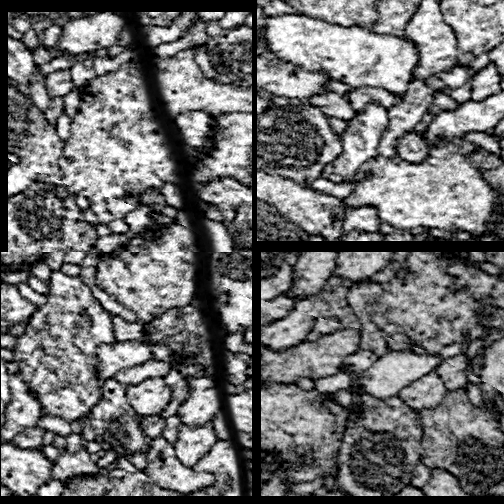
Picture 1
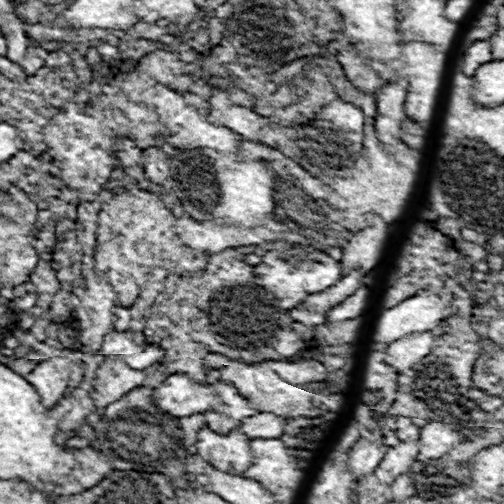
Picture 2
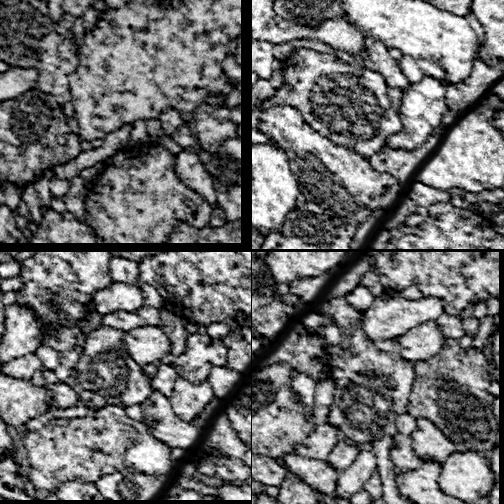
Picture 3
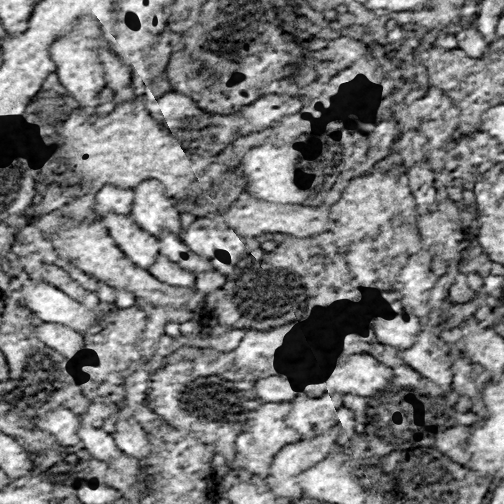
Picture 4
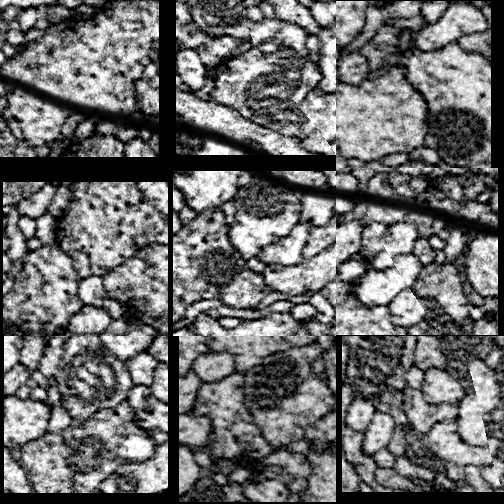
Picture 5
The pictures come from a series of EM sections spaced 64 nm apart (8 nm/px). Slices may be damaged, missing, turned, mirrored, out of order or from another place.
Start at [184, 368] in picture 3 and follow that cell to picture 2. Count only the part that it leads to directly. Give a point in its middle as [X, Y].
[235, 408]

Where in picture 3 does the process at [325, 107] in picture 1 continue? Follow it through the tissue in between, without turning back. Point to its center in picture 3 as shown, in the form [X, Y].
[378, 60]

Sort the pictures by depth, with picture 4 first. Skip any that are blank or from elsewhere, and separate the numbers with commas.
4, 2, 5, 3, 1

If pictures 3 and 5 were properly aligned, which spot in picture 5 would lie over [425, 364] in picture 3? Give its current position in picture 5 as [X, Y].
[414, 328]

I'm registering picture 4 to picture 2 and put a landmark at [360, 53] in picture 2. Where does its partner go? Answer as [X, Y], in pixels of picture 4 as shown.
[149, 45]

